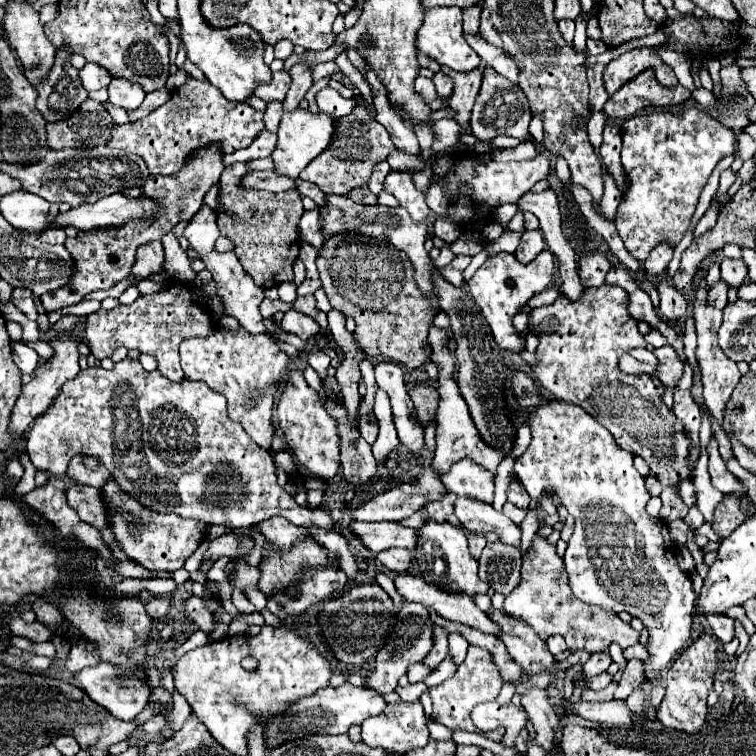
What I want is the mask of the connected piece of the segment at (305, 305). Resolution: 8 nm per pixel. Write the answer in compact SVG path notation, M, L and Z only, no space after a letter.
M307 295L307 297L297 297L295 303L293 303L293 309L303 313L303 315L309 315L311 319L315 319L323 331L327 331L327 315L321 313L317 307L315 307L315 297L313 295Z

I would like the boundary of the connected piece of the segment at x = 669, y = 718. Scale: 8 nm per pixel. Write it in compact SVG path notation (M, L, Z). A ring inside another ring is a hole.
M703 633L671 663L671 669L665 675L667 693L657 711L657 719L665 727L687 731L687 733L697 733L703 727L707 711L709 711L707 709L707 693L709 693L709 689L713 689L713 677L719 671L717 653L719 653L719 649L717 649L717 641L713 639L713 635Z

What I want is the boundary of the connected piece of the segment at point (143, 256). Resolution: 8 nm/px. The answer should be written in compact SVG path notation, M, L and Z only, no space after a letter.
M161 241L141 245L137 249L137 259L135 259L135 265L131 267L131 273L125 279L121 279L119 283L115 283L107 291L89 293L87 299L95 299L95 301L103 301L107 297L117 299L127 287L137 285L143 279L151 279L151 275L157 275L157 273L165 273L165 253L163 253Z

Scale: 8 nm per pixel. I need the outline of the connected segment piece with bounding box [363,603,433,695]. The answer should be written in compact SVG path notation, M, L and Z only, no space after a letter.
M405 603L403 609L397 615L397 625L395 625L393 635L389 637L385 647L377 653L375 669L373 669L371 675L365 677L363 685L377 691L377 693L381 693L381 695L391 693L393 687L397 687L397 679L407 673L407 667L413 665L413 663L421 663L423 657L433 647L431 631L433 631L433 623L429 619L429 611L419 603Z

